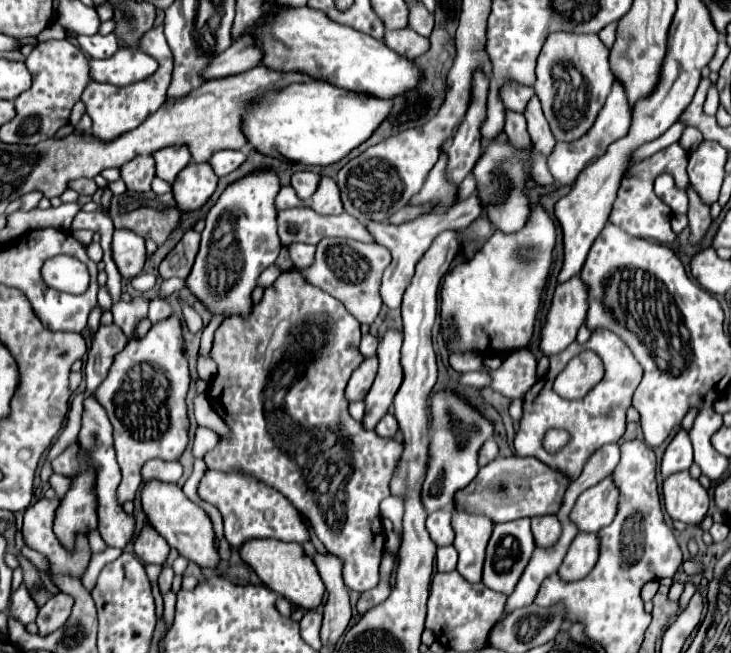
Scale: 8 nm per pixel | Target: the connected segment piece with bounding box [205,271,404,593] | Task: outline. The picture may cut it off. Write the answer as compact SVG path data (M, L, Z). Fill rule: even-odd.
M283 271L279 275L279 279L275 281L275 285L267 287L265 293L263 293L263 299L253 305L251 313L249 315L233 315L233 317L227 317L219 329L215 331L215 341L213 341L213 349L211 349L211 359L217 363L219 371L217 371L217 379L213 381L213 387L211 391L207 391L207 399L211 403L211 407L219 413L219 417L229 425L231 429L231 439L221 439L221 443L205 455L205 463L209 469L215 469L215 471L223 471L223 473L243 473L247 477L253 477L253 479L259 479L259 481L265 481L269 487L273 487L275 491L281 491L299 511L301 515L305 515L317 537L321 539L321 543L325 545L325 549L337 557L341 557L345 561L345 567L343 567L343 579L345 579L345 585L353 591L369 591L373 587L379 585L381 581L381 559L383 559L383 545L385 545L385 533L383 533L383 525L381 525L381 515L379 515L379 503L391 495L391 489L389 489L389 483L391 483L391 475L395 473L395 467L399 465L399 455L403 455L403 437L398 432L395 437L383 439L379 437L375 431L365 431L361 427L361 423L353 421L349 417L349 411L347 411L347 399L345 399L345 387L347 387L347 381L351 377L351 373L355 371L355 367L359 367L363 363L363 355L359 355L359 339L361 339L361 325L359 321L347 313L347 309L337 301L333 299L331 295L327 295L325 291L309 285L299 273L289 273L289 271ZM291 319L291 333L289 329L285 329L287 321Z

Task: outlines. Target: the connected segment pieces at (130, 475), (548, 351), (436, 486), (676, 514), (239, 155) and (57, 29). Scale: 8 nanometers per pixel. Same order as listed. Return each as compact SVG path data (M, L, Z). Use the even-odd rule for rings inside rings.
M175 313L151 325L145 337L131 339L127 347L115 355L111 371L97 389L95 397L105 407L113 425L117 463L123 475L117 489L119 503L135 497L139 485L143 483L141 467L149 459L181 459L183 451L189 445L189 419L185 401L189 387L189 361L185 355L181 319Z
M577 277L559 285L553 293L547 319L539 333L539 349L543 355L555 355L575 341L577 329L587 315L587 287Z
M441 391L431 395L431 439L429 439L429 453L431 465L427 477L423 481L423 507L427 513L443 509L455 501L455 491L467 487L479 471L477 467L477 451L479 447L491 437L493 425L483 419L475 409L471 409L463 399L459 399L453 391Z
M689 471L675 473L663 481L665 511L671 519L697 525L709 507L707 489L689 475Z
M215 151L215 155L211 155L211 159L207 163L211 165L211 169L215 171L217 177L223 177L223 175L235 171L243 161L245 161L243 151Z
M57 22L49 25L37 36L37 40L39 42L51 39L61 39L61 25L59 25Z

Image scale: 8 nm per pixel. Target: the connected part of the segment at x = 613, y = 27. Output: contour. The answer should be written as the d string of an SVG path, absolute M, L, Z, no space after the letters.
M609 23L607 27L603 27L601 31L599 31L599 39L611 49L613 47L613 43L615 43L615 31L617 31L617 23Z

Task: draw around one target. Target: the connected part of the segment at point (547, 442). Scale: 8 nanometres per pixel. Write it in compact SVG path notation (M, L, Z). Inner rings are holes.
M547 431L543 437L543 447L547 451L559 451L559 447L567 445L567 439L571 439L567 431Z

